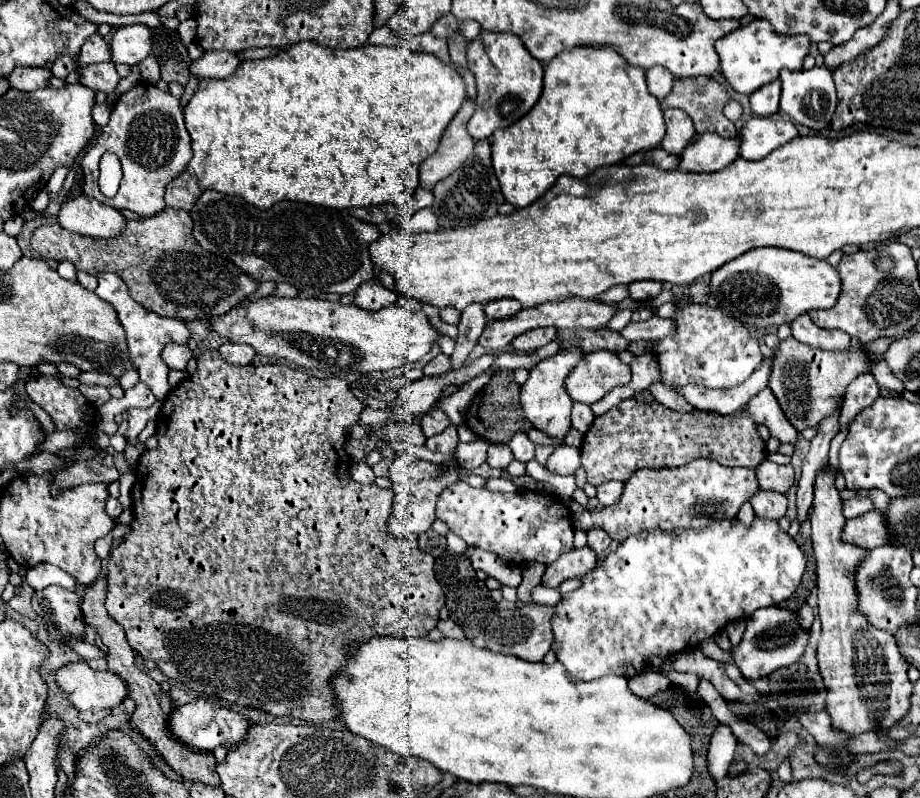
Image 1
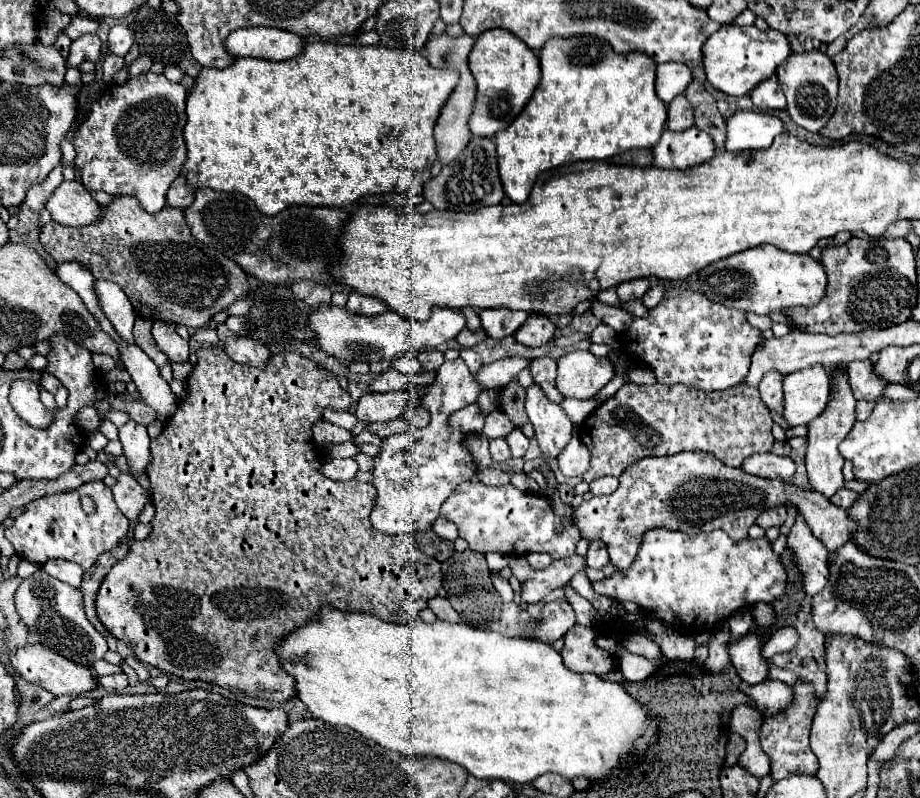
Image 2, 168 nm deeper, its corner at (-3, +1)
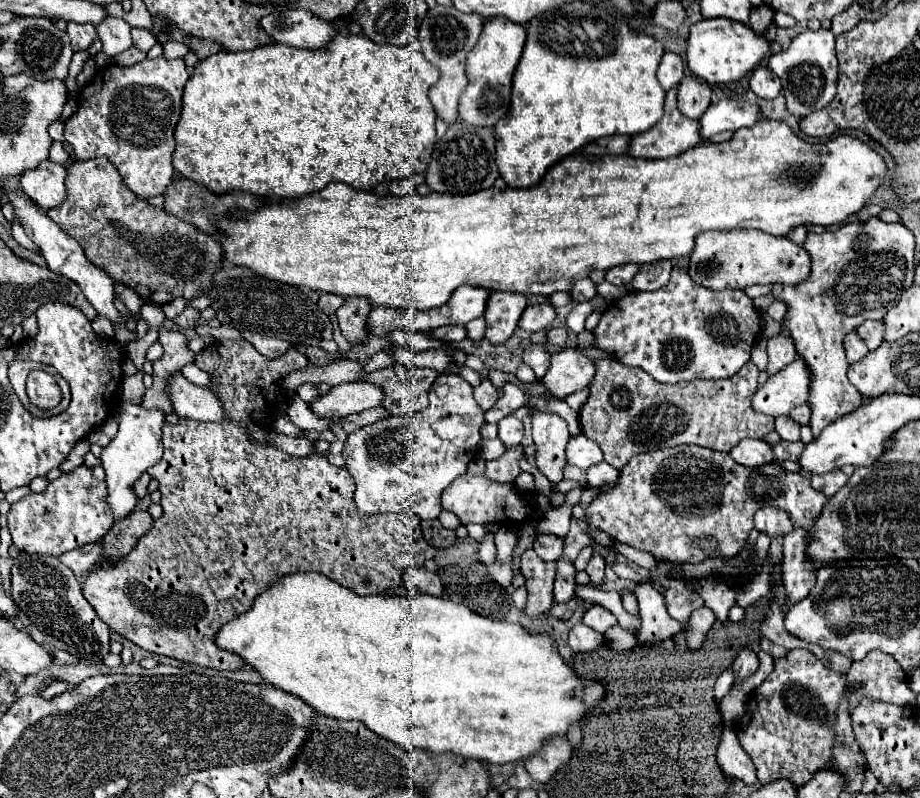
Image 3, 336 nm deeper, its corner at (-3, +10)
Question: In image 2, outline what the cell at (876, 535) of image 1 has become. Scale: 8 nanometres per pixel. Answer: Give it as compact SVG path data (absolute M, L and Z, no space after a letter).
M679 452L675 456L647 456L635 464L631 464L621 476L619 476L619 488L611 496L595 496L587 502L583 502L575 514L573 522L579 528L581 536L585 540L601 540L607 546L609 560L617 570L625 570L635 562L639 542L643 540L643 534L653 528L667 528L667 530L681 530L687 534L699 534L699 532L711 532L711 530L725 530L735 542L747 538L747 532L755 518L763 514L763 510L771 510L773 506L787 506L791 504L797 508L797 514L805 518L811 532L825 544L829 552L841 548L845 542L851 540L851 534L855 530L855 522L847 516L847 510L831 504L823 494L815 490L803 490L795 484L787 484L783 480L771 480L771 478L759 478L753 474L745 474L741 468L725 466L721 460L717 460L711 452Z

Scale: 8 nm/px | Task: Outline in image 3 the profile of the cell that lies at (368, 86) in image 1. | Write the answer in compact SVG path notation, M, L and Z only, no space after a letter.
M337 33L325 47L321 49L295 49L289 45L269 43L257 47L253 51L219 51L203 61L199 61L189 77L183 93L183 111L181 119L175 127L175 143L177 149L173 153L173 167L179 171L181 177L187 177L195 183L209 185L213 191L247 191L261 197L283 197L283 199L297 199L309 193L317 193L325 189L329 183L341 181L355 189L371 189L377 183L393 181L393 179L408 179L415 173L425 173L431 161L431 153L435 147L435 111L429 101L429 89L437 83L439 69L433 67L423 53L413 45L379 45L365 35L353 33Z

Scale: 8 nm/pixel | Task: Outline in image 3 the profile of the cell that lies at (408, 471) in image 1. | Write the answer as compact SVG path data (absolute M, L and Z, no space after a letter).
M443 373L428 392L429 405L423 413L407 417L387 417L375 425L367 425L349 435L345 443L345 467L357 483L355 505L363 513L413 513L419 519L437 519L441 513L441 493L461 475L467 473L467 465L477 459L477 445L481 441L479 429L485 423L483 409L473 399L472 386L458 374Z

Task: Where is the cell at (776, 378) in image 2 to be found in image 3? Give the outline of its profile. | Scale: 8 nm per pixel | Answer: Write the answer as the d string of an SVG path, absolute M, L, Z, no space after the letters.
M781 333L773 339L769 339L769 345L767 345L767 355L769 355L769 363L767 363L767 377L773 377L779 373L779 369L787 367L791 361L797 359L797 351L795 351L795 345L791 341L789 335Z

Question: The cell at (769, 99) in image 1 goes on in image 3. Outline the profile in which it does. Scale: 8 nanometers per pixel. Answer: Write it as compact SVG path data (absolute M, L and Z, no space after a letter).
M757 67L749 79L749 89L761 99L775 99L781 95L781 81L769 67Z

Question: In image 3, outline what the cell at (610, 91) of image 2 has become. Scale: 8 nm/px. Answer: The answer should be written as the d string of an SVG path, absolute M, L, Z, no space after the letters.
M569 3L527 25L527 43L519 69L513 77L513 97L509 113L495 125L495 161L509 187L531 187L561 157L575 153L587 143L609 135L637 135L651 129L663 117L665 91L657 83L657 65L663 45L651 35L637 33L611 11L589 5Z

